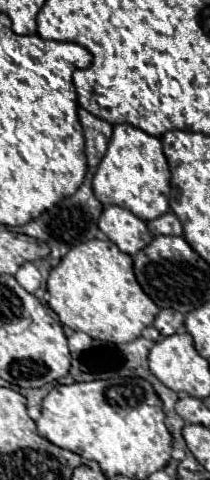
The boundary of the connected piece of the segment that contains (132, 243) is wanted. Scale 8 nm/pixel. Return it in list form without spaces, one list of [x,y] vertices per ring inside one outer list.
[[[107,206],[99,216],[99,228],[129,256],[143,250],[153,238],[147,224],[121,206]]]

